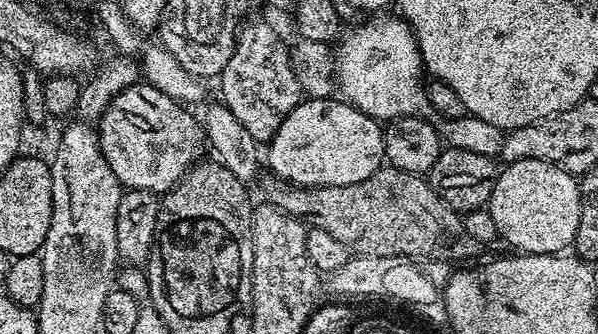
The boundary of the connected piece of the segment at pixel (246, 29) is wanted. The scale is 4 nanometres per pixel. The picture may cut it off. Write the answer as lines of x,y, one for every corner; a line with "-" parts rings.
247,21
239,29
234,43
232,60
228,60
224,72
220,75
221,101
232,112
232,116
236,116
236,120
240,120
240,124
244,124
245,130
259,144
266,144
276,136
276,132
280,128
280,124
284,124
288,112
292,112
292,108
296,108
299,102
303,101
304,95
296,80
296,72
292,72
290,46
282,43
281,36
268,23
249,22

